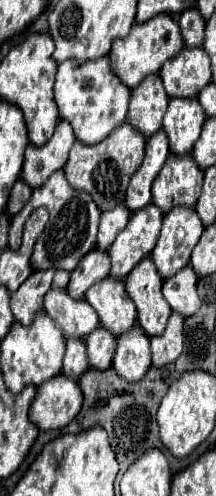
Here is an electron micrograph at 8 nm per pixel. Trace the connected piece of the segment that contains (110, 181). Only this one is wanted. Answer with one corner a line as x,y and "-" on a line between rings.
128,123
120,125
108,139
104,139
98,145
84,145
76,141
70,151
70,159
64,167
66,179
74,189
90,193
90,197
94,199
100,211
114,209
116,205
124,203
130,177
134,175
134,171
140,167
144,159
144,145
146,145
146,137

